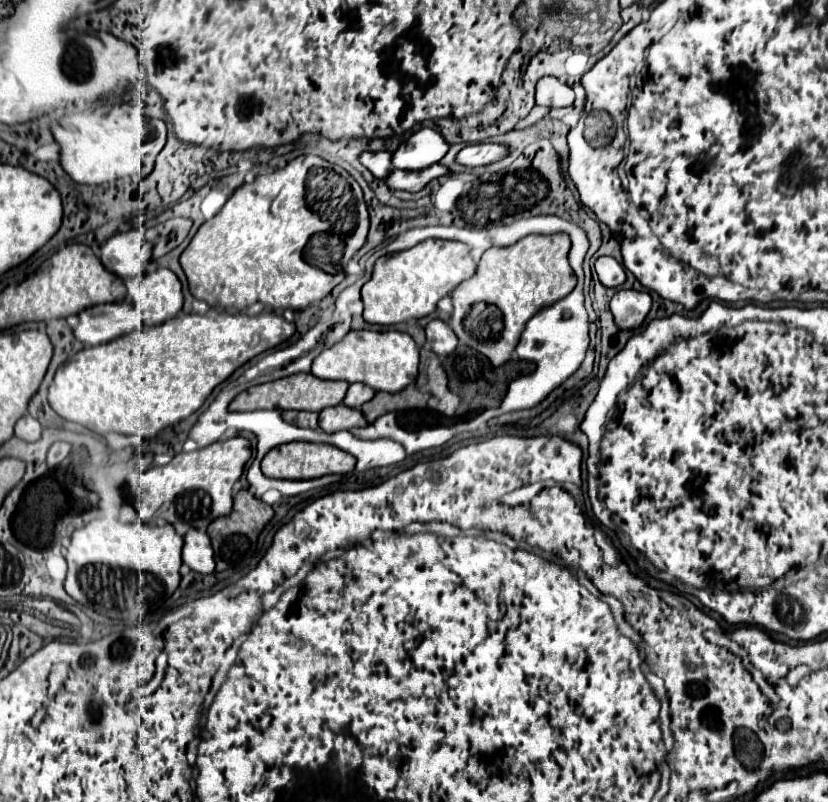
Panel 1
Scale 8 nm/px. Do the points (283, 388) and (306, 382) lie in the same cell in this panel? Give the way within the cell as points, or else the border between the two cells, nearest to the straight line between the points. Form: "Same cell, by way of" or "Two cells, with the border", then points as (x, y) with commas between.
Same cell, by way of (295, 390)

